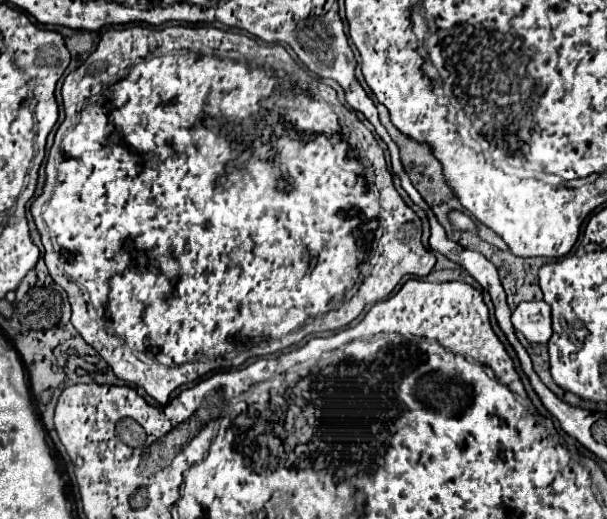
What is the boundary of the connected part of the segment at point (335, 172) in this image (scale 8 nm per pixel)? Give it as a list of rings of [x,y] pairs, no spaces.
[[[132,25],[126,29],[108,29],[96,51],[90,53],[76,71],[66,75],[62,99],[64,111],[70,119],[78,119],[82,99],[88,101],[80,109],[80,121],[76,127],[70,131],[60,131],[58,127],[46,161],[44,189],[30,205],[30,213],[46,249],[44,261],[54,283],[68,293],[72,325],[82,339],[100,353],[118,379],[142,387],[160,405],[168,401],[176,387],[192,383],[206,373],[232,369],[250,357],[276,353],[300,343],[310,333],[334,331],[348,325],[364,311],[366,305],[386,299],[404,275],[424,277],[436,263],[434,253],[420,241],[420,217],[394,189],[392,173],[386,167],[384,153],[374,135],[360,123],[356,111],[338,101],[336,91],[330,85],[310,77],[282,45],[260,45],[242,33],[222,31],[216,27],[174,25],[148,29]]]

